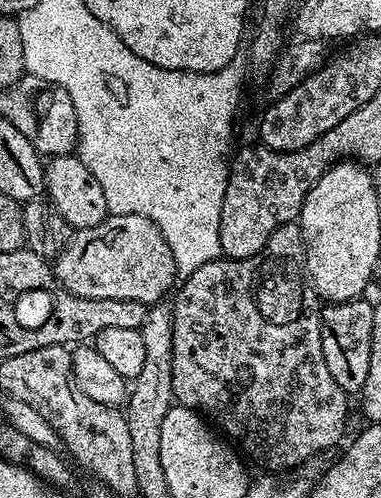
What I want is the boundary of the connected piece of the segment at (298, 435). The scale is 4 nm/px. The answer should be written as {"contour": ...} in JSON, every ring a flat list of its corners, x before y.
{"contour":[[292,223,277,227,277,231,273,231,269,235,265,247,261,247,261,251,257,251,257,255,240,261,230,259,210,261,197,267,197,271,186,274,184,281,187,282,184,285,182,282,177,289,179,298,173,301,173,363,171,366,173,367,175,401,184,405,186,409,194,409,204,418,217,419,224,429,222,432,228,438,233,437,239,441,244,449,242,452,248,458,251,456,257,464,264,465,267,468,264,470,283,471,279,469,288,469,288,471,294,471,311,457,326,454,326,449,333,448,342,439,343,432,347,429,349,395,341,387,337,387,333,375,329,375,329,367,325,367,325,351,321,351,321,319,319,318,321,298,315,292,315,288,311,286,307,275,307,252,303,246,303,231,298,224]]}

